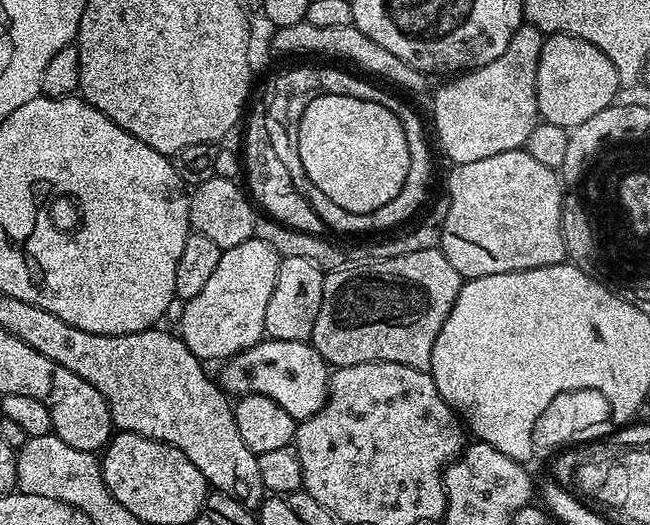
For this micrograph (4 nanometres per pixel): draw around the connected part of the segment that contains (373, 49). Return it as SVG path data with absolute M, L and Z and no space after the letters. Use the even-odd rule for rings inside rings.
M308 21L286 27L275 29L272 33L272 46L282 54L322 54L328 56L330 60L336 62L346 62L357 64L361 73L369 77L378 78L381 76L384 80L389 80L392 84L401 84L404 88L412 88L421 79L421 72L417 68L412 68L406 62L394 58L390 50L383 46L378 46L374 38L366 38L362 30L358 30L355 24L350 26L314 26Z

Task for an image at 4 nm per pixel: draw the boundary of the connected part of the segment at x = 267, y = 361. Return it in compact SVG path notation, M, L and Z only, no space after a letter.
M264 338L237 351L233 356L236 357L224 368L222 384L225 389L233 388L238 392L236 394L268 396L298 422L304 422L325 411L330 400L330 368L311 343Z

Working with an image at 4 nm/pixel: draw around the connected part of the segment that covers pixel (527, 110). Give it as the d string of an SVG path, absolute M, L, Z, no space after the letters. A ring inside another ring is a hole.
M525 22L494 62L449 79L439 85L440 96L430 96L436 136L453 165L490 158L527 145L538 123L536 75L545 39L541 29Z

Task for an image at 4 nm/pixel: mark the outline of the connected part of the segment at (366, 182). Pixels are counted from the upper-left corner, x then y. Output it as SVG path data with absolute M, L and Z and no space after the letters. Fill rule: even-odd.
M336 93L329 95L332 100L324 100L324 104L332 108L332 112L324 112L324 120L328 120L328 144L324 144L324 148L328 148L328 152L324 152L320 144L308 144L308 148L298 146L302 166L329 205L347 212L378 210L398 194L406 180L410 165L406 134L386 106Z

